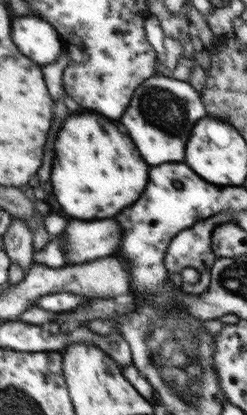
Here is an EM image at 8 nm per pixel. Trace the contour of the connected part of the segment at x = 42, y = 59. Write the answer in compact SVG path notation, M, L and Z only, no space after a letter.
M36 16L16 19L16 45L20 45L20 51L40 67L60 59L65 48L59 32Z

